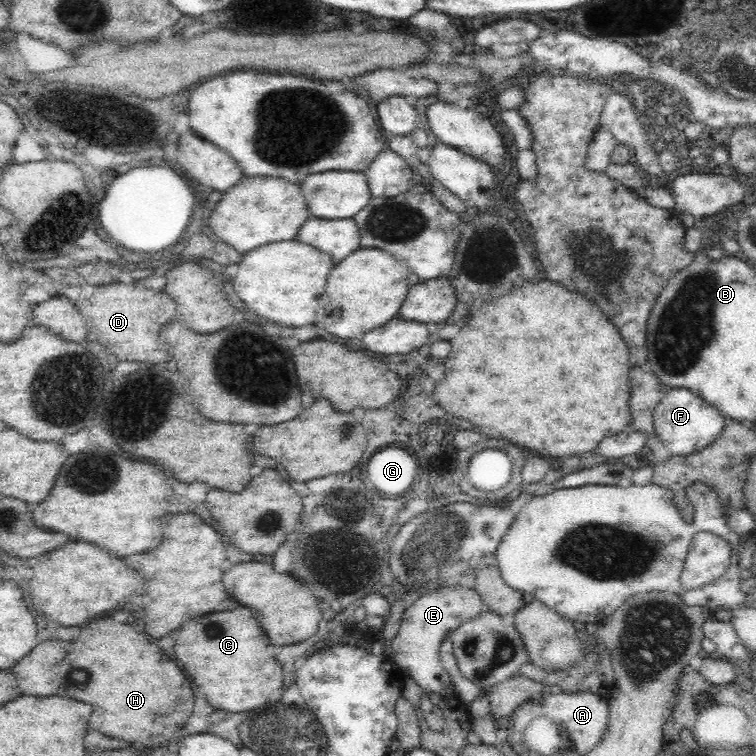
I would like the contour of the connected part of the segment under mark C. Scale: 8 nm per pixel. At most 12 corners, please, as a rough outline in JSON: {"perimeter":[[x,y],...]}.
{"perimeter":[[248,608],[176,630],[174,652],[214,708],[254,710],[282,666]]}

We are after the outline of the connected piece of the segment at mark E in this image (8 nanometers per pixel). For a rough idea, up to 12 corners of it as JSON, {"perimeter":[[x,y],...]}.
{"perimeter":[[461,584],[402,614],[392,660],[429,693],[450,694],[442,640],[483,608]]}

